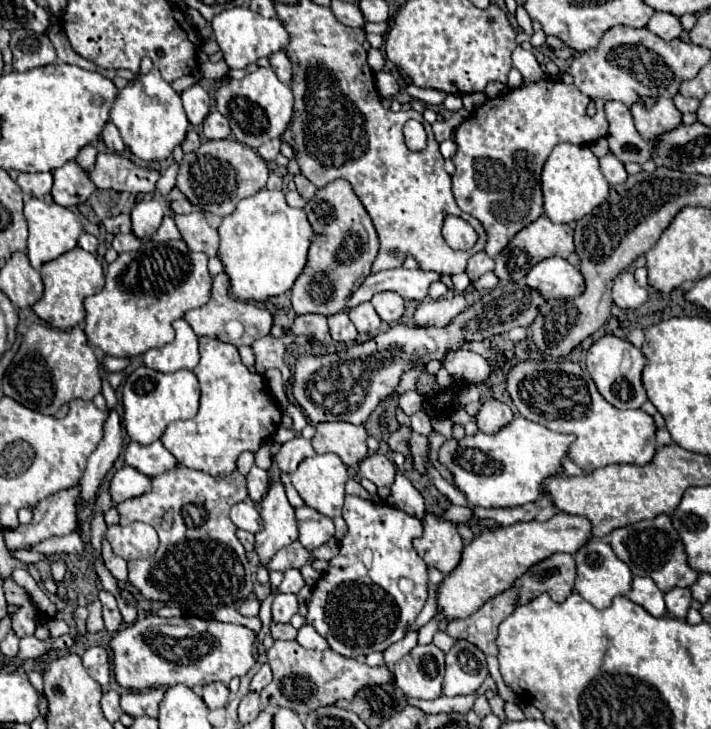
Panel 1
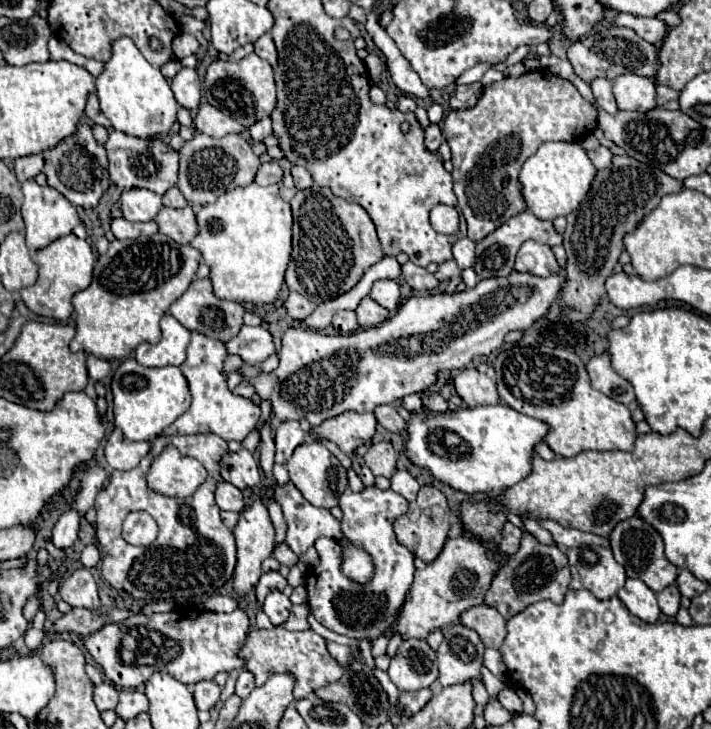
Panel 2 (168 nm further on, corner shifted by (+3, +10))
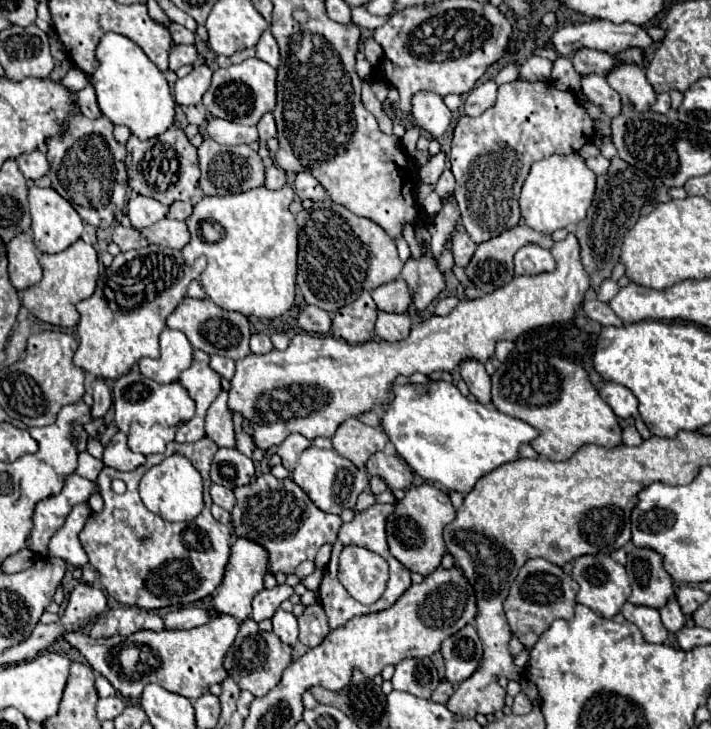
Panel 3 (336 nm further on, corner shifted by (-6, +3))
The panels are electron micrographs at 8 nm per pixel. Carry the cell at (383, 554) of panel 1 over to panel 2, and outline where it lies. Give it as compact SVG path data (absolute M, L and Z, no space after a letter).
M348 487L340 497L340 509L344 513L340 523L344 539L358 549L364 549L372 557L376 573L364 585L352 581L342 573L342 543L332 537L320 537L316 541L320 565L310 569L306 575L308 607L312 615L334 633L354 639L378 639L384 635L384 629L396 621L396 609L404 605L404 597L408 595L408 589L412 589L412 577L416 571L414 553L396 541L396 533L392 529L392 521L408 511L408 501L392 489L380 491L378 487L366 487L356 493Z

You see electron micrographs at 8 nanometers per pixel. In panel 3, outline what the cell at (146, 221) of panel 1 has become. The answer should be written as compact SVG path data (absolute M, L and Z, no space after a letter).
M133 194L131 200L129 200L129 220L133 224L133 228L147 228L151 224L155 224L157 220L165 218L167 214L167 206L153 200L153 198L147 198L147 196L141 196L141 194Z

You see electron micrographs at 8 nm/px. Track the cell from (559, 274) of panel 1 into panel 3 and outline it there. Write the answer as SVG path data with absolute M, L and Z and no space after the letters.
M537 244L523 246L515 254L515 274L541 274L555 270L555 260L547 248L541 248Z

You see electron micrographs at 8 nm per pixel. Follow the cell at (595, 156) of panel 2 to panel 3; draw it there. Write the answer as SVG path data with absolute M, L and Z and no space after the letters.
M595 156L595 158L587 158L585 160L587 162L587 166L589 166L589 170L591 172L595 172L595 174L605 174L607 172L607 168L609 168L609 160L605 158L605 156Z

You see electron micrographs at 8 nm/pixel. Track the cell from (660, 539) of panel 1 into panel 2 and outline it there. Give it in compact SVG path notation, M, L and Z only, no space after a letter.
M636 515L630 517L628 521L620 521L620 525L616 525L616 529L612 529L610 547L612 547L616 561L626 569L626 575L642 579L656 593L662 591L664 587L672 585L678 577L678 569L664 557L664 541L662 541L660 533L656 533L656 529L652 529L652 525L648 525L646 521L640 521L640 517L636 517Z

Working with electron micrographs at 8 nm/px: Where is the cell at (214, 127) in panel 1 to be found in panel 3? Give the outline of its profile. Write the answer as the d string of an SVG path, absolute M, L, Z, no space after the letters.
M211 118L207 124L207 134L219 142L219 144L251 144L259 140L257 128L255 126L241 126L229 120L221 120L221 118Z

